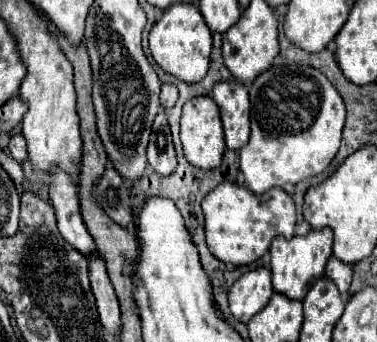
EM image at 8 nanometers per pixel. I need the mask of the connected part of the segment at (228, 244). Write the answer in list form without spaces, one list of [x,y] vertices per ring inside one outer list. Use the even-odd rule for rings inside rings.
[[[224,180],[202,200],[202,210],[206,216],[206,242],[212,254],[224,264],[246,266],[262,258],[262,254],[270,248],[272,238],[294,236],[296,208],[292,196],[282,188],[252,194],[246,186]]]

